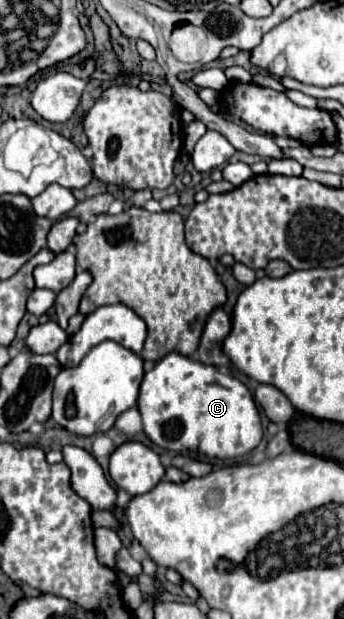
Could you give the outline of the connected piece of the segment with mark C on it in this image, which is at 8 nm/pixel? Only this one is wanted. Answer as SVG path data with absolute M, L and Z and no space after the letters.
M176 352L164 356L144 374L138 410L146 436L168 450L190 450L208 458L236 458L262 440L262 424L250 390L234 376Z

